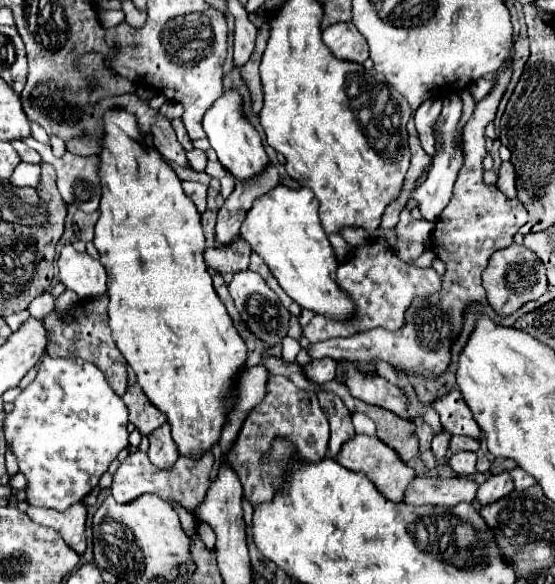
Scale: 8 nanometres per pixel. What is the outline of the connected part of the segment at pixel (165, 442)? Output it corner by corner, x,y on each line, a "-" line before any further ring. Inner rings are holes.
161,425
159,429
155,429
153,433
147,435
149,439
149,461
163,469
163,467
169,467
171,463
175,463
179,459
179,453
177,453
177,445
175,441
171,439
171,431
169,431
169,425

